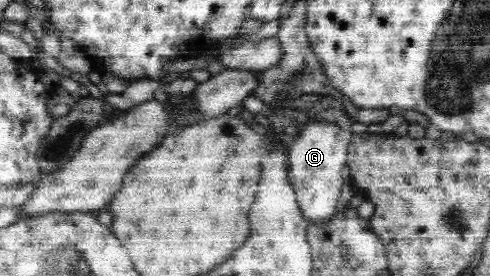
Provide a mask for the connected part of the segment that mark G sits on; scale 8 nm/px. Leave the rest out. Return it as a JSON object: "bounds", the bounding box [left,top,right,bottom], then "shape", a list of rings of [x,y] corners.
{"bounds":[289,119,353,225],"shape":[[[314,119],[308,122],[290,148],[289,177],[297,197],[300,212],[309,224],[323,225],[335,216],[337,204],[345,183],[342,174],[347,164],[348,150],[353,131],[346,131],[335,124]]]}

